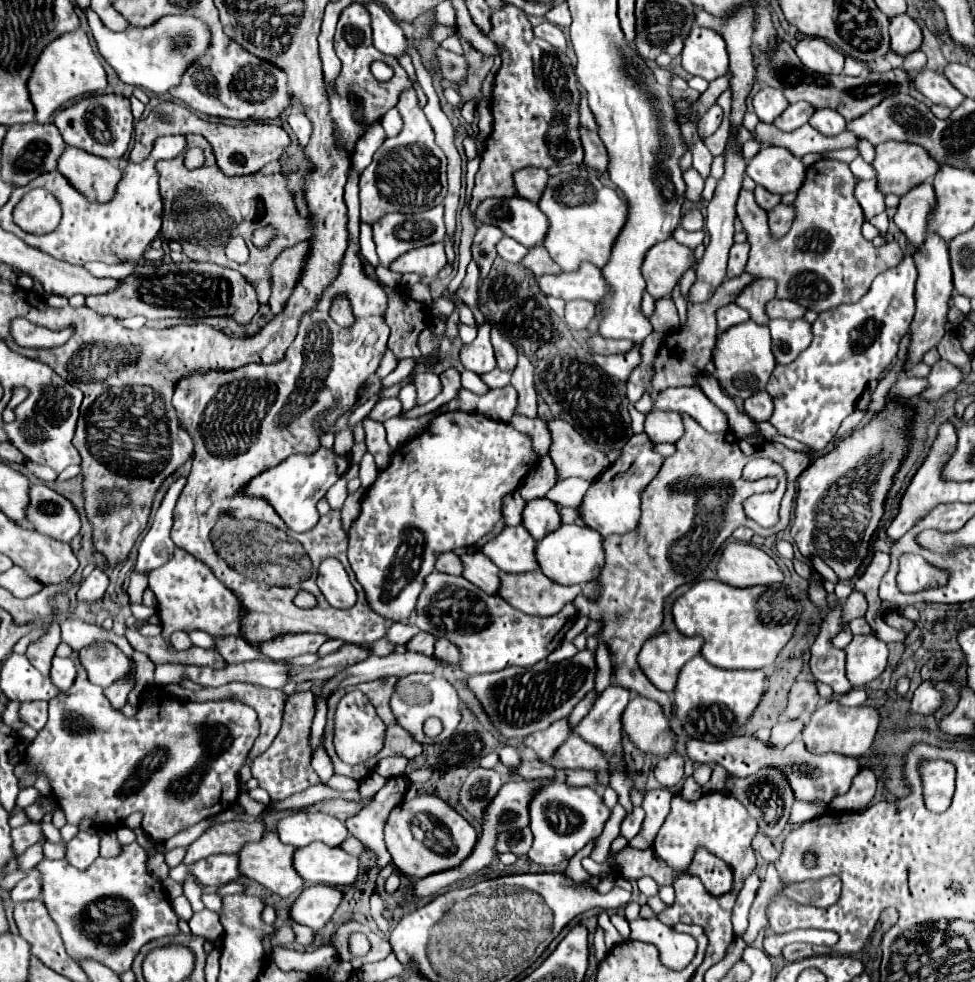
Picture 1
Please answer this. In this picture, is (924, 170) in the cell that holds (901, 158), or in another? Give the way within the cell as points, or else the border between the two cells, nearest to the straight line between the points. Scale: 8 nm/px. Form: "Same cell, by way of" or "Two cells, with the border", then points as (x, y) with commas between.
Same cell, by way of (912, 166)

